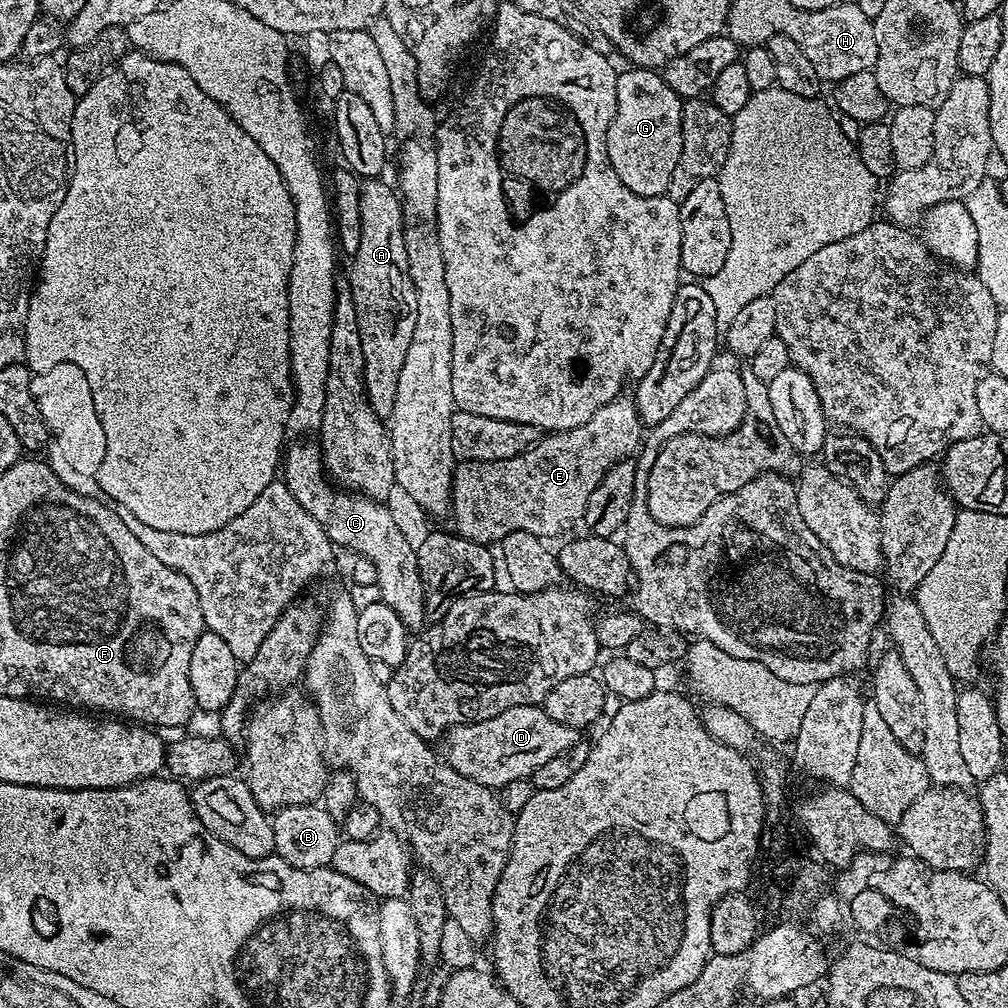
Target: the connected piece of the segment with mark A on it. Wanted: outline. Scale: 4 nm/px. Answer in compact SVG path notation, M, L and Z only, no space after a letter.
M368 178L360 185L360 205L362 206L362 238L358 250L351 253L352 265L346 279L350 294L354 294L354 312L358 314L358 334L362 338L362 358L371 370L365 371L364 389L368 395L374 414L382 418L391 417L394 402L398 399L398 374L406 362L406 350L410 350L410 338L414 338L414 318L418 314L418 302L414 298L414 286L406 258L406 238L404 237L404 207L397 189L383 184L383 179Z

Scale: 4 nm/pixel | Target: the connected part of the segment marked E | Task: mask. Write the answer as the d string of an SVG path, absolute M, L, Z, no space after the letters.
M621 394L616 397L615 400L612 400L611 403L607 404L602 408L602 410L598 410L598 414L594 414L594 418L590 418L590 422L582 422L582 426L574 426L570 430L566 430L565 432L554 432L548 435L545 435L543 439L541 439L539 444L534 445L531 450L528 452L523 452L521 456L515 456L514 458L506 458L505 460L495 460L494 462L486 462L485 460L466 460L460 463L457 463L455 465L453 474L452 474L452 498L450 501L450 516L453 516L454 519L456 519L456 528L455 531L459 533L459 535L465 536L467 540L472 540L476 544L487 544L491 545L493 543L492 540L495 540L495 542L500 542L502 539L504 539L505 536L508 536L511 534L511 532L514 531L528 531L532 535L539 536L541 538L549 538L548 536L560 536L563 534L564 531L567 530L568 527L571 526L572 523L577 520L577 522L583 521L584 518L584 511L586 510L586 502L590 502L590 494L594 494L594 490L598 486L598 482L602 482L602 478L606 475L611 468L616 465L617 462L620 460L626 460L629 459L641 447L642 444L642 425L640 423L640 415L638 414L638 410L636 409L636 401L633 399L631 395L628 394Z

